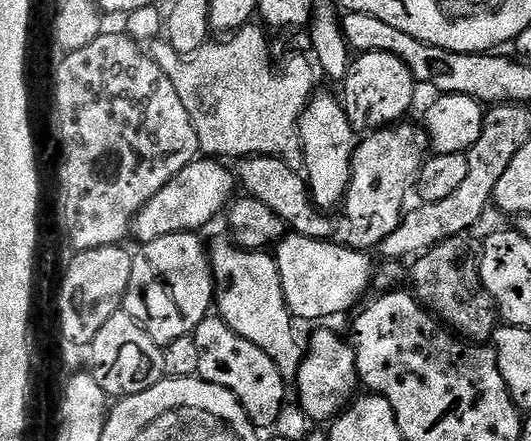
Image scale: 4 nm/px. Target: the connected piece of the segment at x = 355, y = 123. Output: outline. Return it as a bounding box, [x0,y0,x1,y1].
[342,51,418,134]

